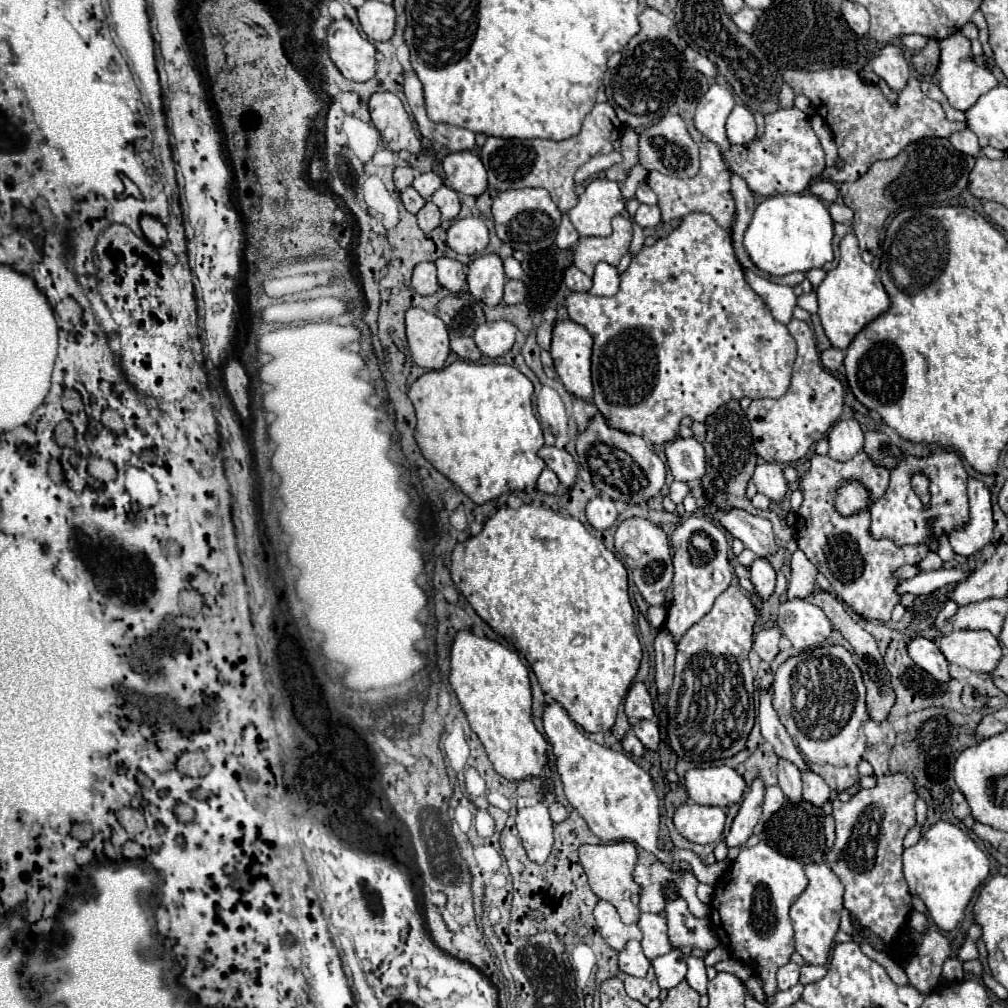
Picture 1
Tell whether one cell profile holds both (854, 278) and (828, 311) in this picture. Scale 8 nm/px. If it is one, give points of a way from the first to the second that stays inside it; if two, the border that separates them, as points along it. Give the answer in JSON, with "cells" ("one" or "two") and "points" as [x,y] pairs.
{"cells":"one","points":[[833,286]]}

